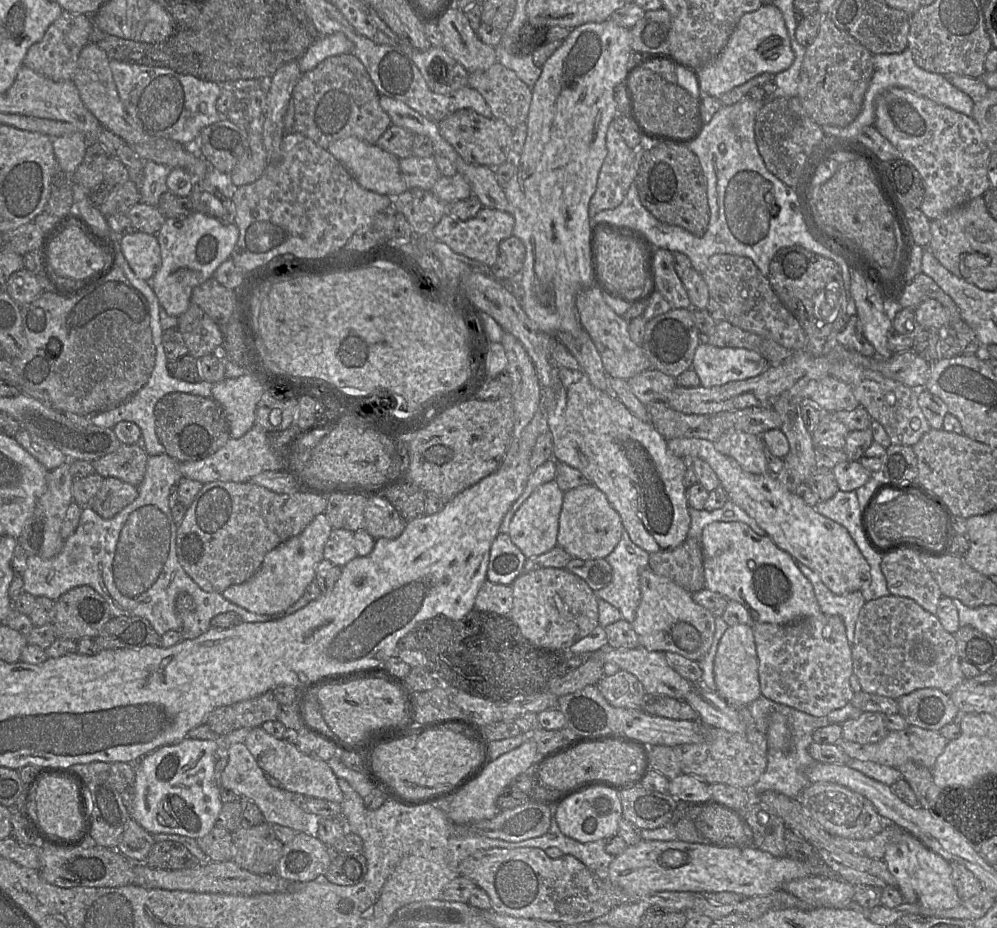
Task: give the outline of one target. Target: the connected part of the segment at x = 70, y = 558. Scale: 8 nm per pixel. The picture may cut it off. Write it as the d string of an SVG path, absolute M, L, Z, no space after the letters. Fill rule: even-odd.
M166 453L148 458L143 481L137 486L138 497L111 519L100 517L90 506L82 509L79 525L75 532L65 541L62 550L53 558L43 559L39 556L27 557L27 568L22 577L24 591L35 597L47 597L57 601L72 588L88 585L94 588L108 603L111 613L117 616L140 616L147 619L159 635L169 630L181 633L184 640L194 639L211 628L211 620L224 612L236 612L242 622L266 622L289 616L305 607L309 601L301 597L287 609L275 614L257 614L250 612L223 597L218 592L202 590L181 566L176 552L176 533L178 525L174 522L169 507L169 494L173 485L182 479L180 462ZM180 592L189 593L195 601L196 608L182 620L177 616L175 600Z

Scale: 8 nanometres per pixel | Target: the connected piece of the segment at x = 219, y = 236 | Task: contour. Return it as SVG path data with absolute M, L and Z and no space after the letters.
M194 211L185 217L166 218L156 237L161 264L150 279L150 285L166 313L178 317L188 309L193 288L213 277L216 268L230 258L239 229L234 223L223 224Z

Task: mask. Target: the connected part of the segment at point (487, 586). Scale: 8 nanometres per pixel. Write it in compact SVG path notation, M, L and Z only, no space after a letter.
M486 580L480 587L474 602L474 609L509 615L512 608L511 585L495 584Z

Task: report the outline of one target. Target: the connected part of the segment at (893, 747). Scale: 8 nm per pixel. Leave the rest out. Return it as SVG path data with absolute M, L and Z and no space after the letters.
M908 726L901 731L889 732L884 739L876 743L858 744L840 739L837 745L851 760L872 761L896 769L907 762L914 762L932 770L937 758L943 753L947 743L948 740L937 731L927 730L917 726Z

